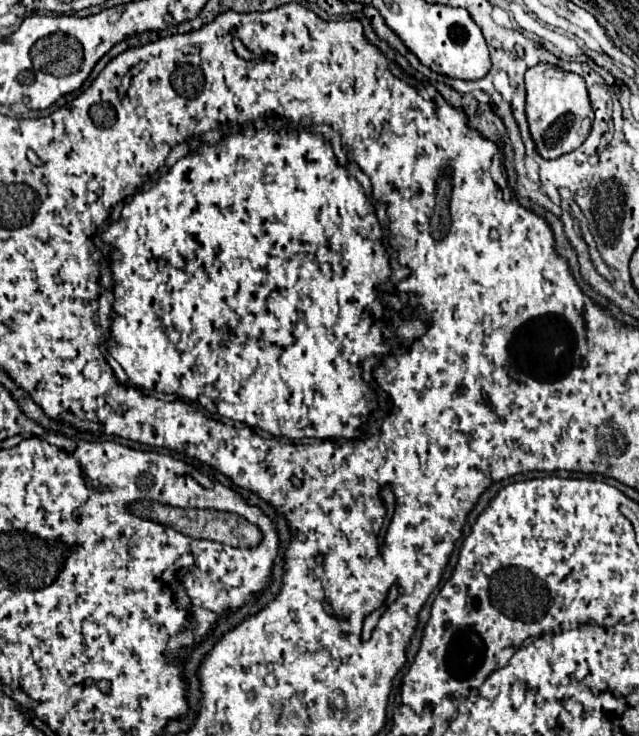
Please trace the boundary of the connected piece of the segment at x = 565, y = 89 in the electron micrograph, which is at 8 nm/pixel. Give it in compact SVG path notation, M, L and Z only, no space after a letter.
M540 62L526 72L526 94L526 116L530 134L544 158L550 160L568 154L588 138L594 110L590 106L586 82L582 76Z

